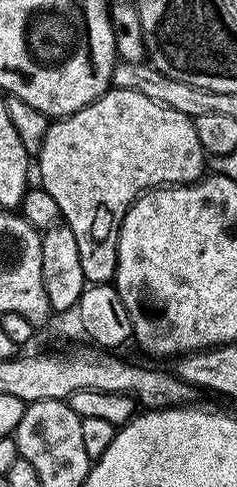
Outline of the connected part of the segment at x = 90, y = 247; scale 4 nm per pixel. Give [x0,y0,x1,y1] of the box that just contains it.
[35,87,207,284]

